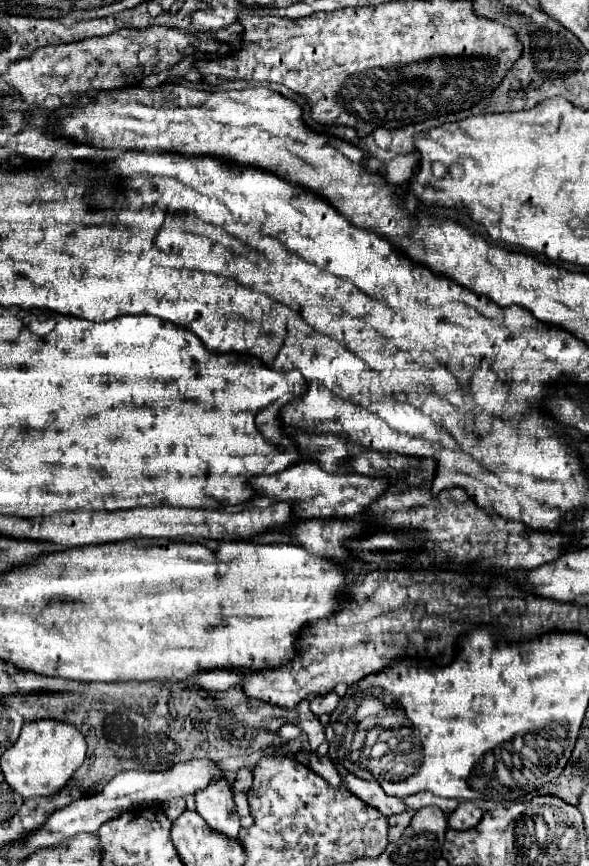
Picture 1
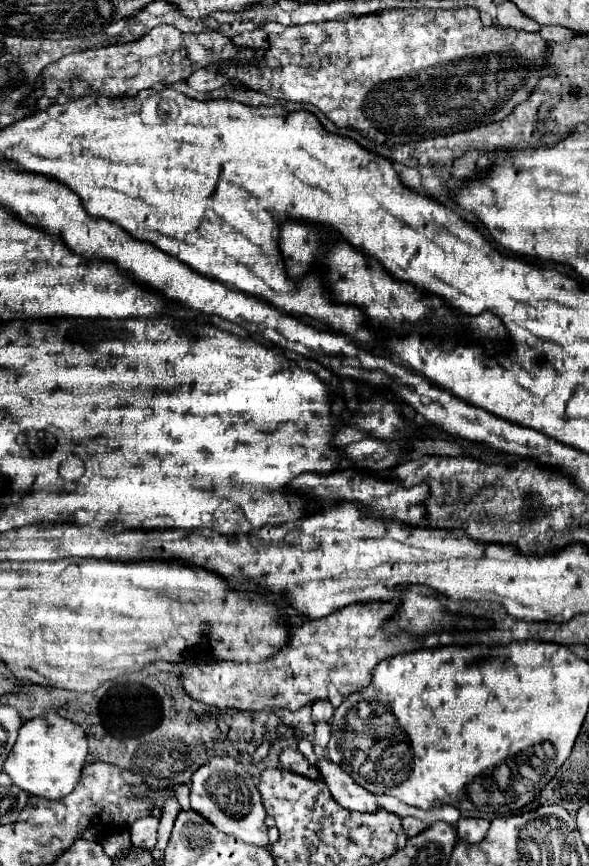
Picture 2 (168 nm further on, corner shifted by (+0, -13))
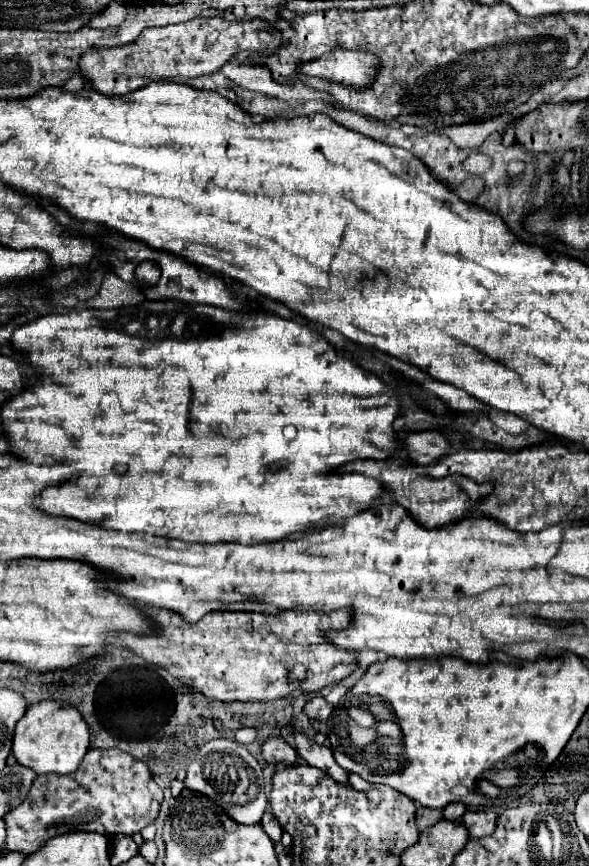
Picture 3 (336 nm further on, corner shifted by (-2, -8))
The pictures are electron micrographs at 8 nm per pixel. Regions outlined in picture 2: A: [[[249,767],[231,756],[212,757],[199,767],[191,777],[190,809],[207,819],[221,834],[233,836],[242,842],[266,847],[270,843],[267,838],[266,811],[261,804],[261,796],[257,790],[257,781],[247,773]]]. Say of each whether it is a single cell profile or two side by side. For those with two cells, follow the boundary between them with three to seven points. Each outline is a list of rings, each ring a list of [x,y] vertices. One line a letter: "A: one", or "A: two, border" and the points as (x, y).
A: one

